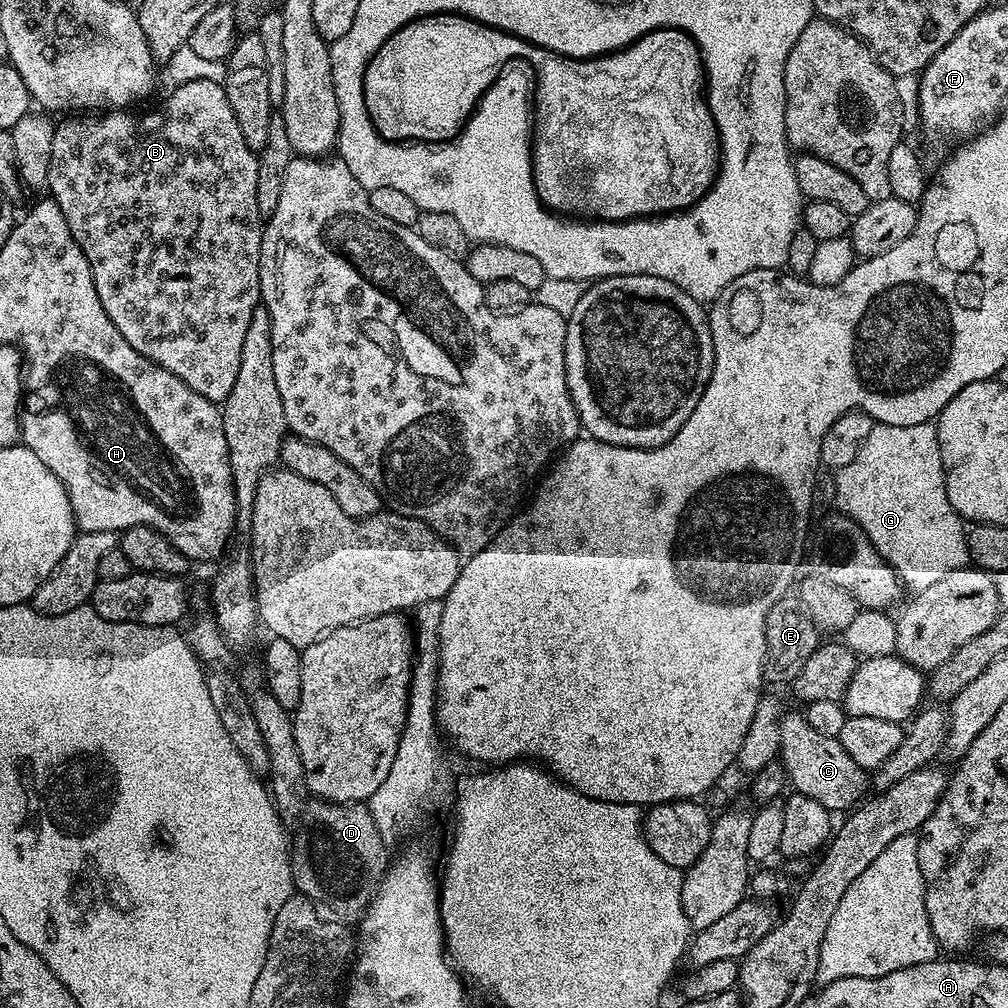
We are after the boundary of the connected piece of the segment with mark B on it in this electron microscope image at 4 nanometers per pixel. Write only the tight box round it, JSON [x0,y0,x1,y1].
[46,80,265,406]

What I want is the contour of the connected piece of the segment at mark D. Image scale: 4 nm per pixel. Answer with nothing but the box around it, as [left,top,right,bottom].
[290,798,390,921]

